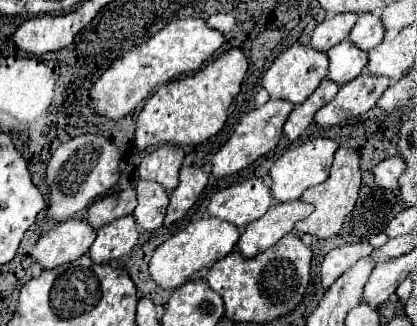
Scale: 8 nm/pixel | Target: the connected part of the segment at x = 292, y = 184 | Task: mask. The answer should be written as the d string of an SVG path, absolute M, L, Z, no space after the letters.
M314 138L314 140L308 140L308 142L300 144L298 148L292 148L288 152L284 152L274 162L274 166L270 168L274 198L278 202L298 200L306 188L322 184L328 178L328 170L332 166L332 158L334 158L336 148L338 148L338 144L334 140L330 140L330 138Z

